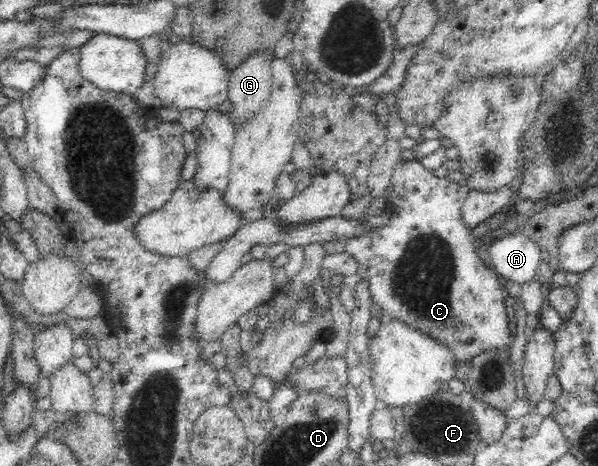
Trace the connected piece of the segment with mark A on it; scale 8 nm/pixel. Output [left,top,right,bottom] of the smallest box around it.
[489,234,541,285]

